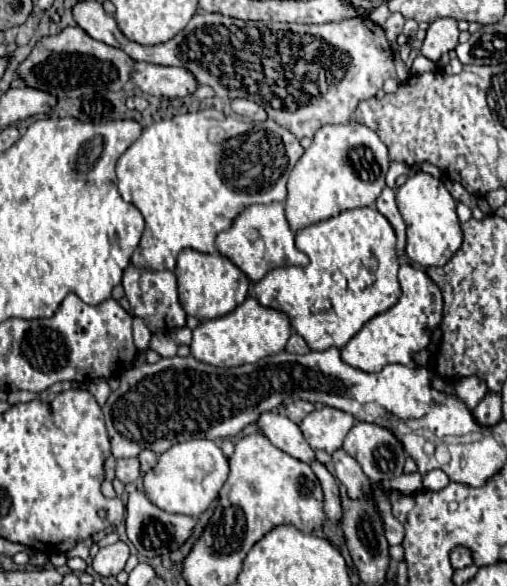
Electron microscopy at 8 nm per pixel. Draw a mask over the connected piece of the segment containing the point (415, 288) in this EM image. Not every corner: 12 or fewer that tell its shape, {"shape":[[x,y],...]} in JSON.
{"shape":[[404,261],[400,301],[340,349],[366,373],[412,367],[442,319],[442,293]]}

